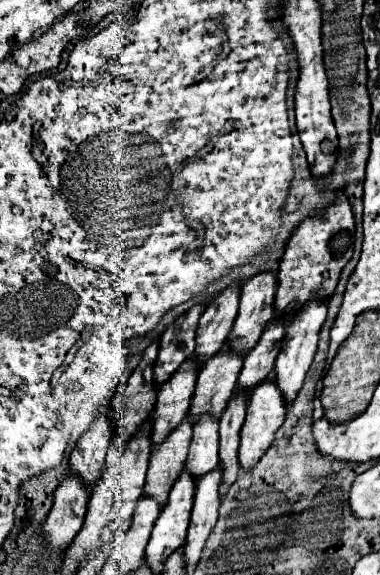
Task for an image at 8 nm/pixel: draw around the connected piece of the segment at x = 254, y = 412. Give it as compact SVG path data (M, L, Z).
M268 378L266 382L262 382L260 386L256 386L256 390L250 396L248 402L248 414L246 414L246 422L242 426L240 432L240 448L238 448L238 458L240 458L240 466L244 468L244 472L250 472L260 458L266 454L266 450L272 446L274 434L278 432L278 428L282 426L286 418L286 410L284 410L284 398L280 398L280 390L276 390L276 384L272 382L272 378Z

